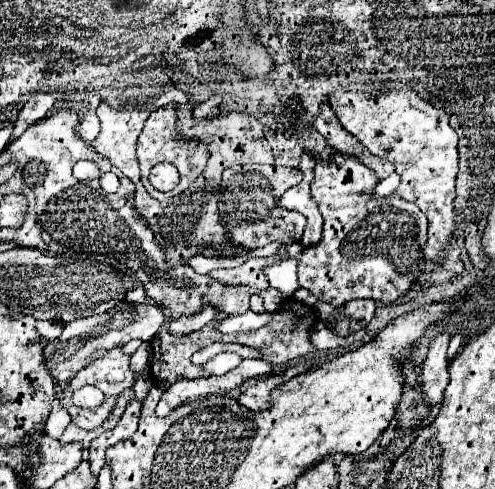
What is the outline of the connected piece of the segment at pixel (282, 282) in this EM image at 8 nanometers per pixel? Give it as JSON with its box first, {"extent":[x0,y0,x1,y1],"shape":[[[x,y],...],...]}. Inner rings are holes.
{"extent":[266,242,302,296],"shape":[[[298,242],[282,246],[278,256],[282,258],[278,264],[266,268],[266,278],[272,288],[284,292],[286,296],[292,296],[300,286],[298,286],[298,276],[296,276],[296,266],[298,266],[298,256],[302,252],[302,246]],[[290,254],[290,258],[286,258]]]}

